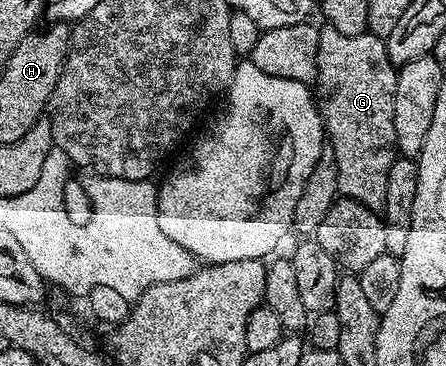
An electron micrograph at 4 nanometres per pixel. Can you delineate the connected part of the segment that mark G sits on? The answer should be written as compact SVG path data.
M324 25L319 31L315 82L323 129L337 164L340 195L370 210L382 211L389 168L397 157L393 128L397 67L389 60L386 41L370 32L343 36L334 27Z

